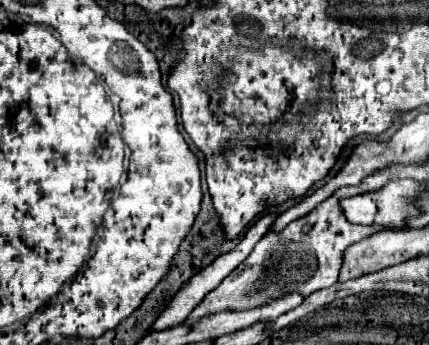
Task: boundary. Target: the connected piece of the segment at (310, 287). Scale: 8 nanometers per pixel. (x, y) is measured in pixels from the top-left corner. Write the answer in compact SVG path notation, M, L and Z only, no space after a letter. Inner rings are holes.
M360 186L340 188L336 190L334 196L330 196L330 200L324 200L320 206L308 212L308 216L294 220L280 232L268 232L254 246L250 256L230 276L226 276L216 286L216 290L204 296L204 300L192 310L186 322L202 320L204 316L210 316L216 312L232 312L232 310L242 312L244 308L258 308L260 304L264 304L264 300L276 300L276 296L282 296L284 292L300 292L306 298L316 290L332 286L338 278L344 250L350 244L382 230L378 226L350 224L342 216L342 210L338 208L338 200L346 196L356 196L356 194L360 194Z

